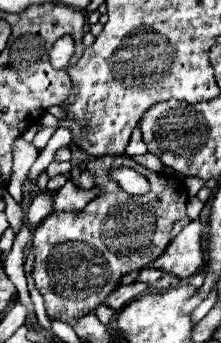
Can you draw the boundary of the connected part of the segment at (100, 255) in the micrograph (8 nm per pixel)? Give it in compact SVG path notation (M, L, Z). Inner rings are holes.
M125 154L119 156L89 156L85 170L93 172L95 186L101 190L83 210L79 212L51 212L33 232L35 266L33 280L37 290L45 298L45 308L49 318L73 324L79 316L91 314L95 306L103 304L105 298L119 286L121 278L139 272L155 258L159 258L171 242L171 228L177 220L185 218L187 190L183 182L171 174L155 174ZM113 166L129 166L149 180L151 190L139 196L137 204L121 206L119 200L131 202L133 198L125 194L107 172ZM147 214L155 216L155 232L149 230Z

